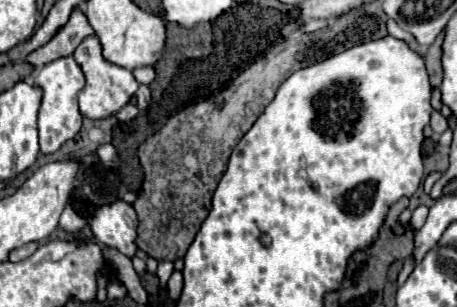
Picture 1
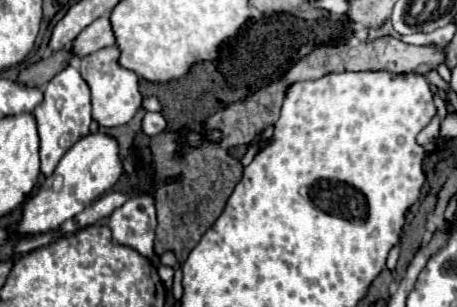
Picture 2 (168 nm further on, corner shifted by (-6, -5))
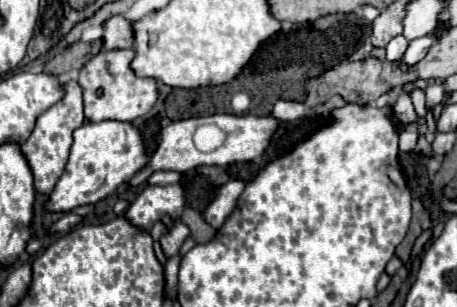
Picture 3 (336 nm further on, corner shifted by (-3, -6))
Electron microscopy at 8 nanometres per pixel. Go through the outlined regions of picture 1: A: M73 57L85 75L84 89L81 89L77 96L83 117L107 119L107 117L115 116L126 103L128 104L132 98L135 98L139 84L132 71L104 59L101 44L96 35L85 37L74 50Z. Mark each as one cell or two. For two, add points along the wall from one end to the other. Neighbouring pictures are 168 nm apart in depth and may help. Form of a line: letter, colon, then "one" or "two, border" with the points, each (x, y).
A: one

